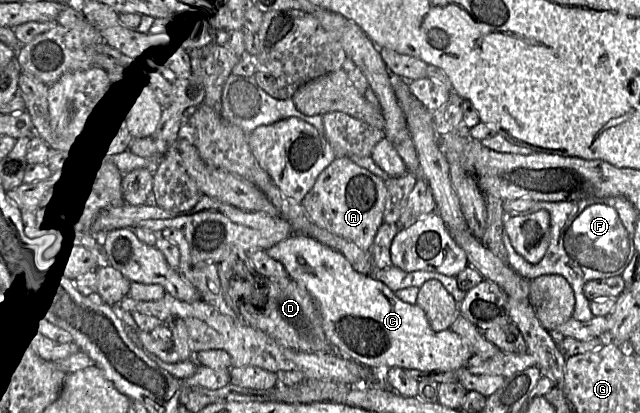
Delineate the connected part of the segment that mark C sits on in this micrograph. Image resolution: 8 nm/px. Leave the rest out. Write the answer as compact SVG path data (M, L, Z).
M293 233L288 238L266 249L266 253L282 263L290 278L301 284L316 301L324 333L333 348L375 371L399 367L404 370L455 372L456 382L467 391L476 391L485 397L491 396L504 383L499 375L473 375L464 369L473 351L470 346L451 329L435 332L425 312L417 304L400 300L384 283L353 269L342 253L304 234Z

